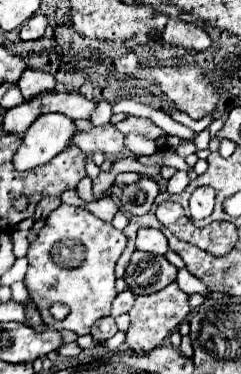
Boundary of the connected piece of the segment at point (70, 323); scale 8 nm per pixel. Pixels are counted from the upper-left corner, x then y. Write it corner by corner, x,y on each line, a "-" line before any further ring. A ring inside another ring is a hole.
68,204
58,206
46,218
44,228
38,232
36,240
30,242
30,248
28,248
28,254
26,254
28,272
26,272
24,284
28,288
28,294
30,294
32,302
38,306
44,324
54,328
54,330
72,330
78,336
82,336
82,334
90,332
90,326
98,318
108,316
112,300
116,296
116,290
114,290
114,280
116,280
114,278
114,266
116,266
116,260
120,258
124,246
126,246
124,234
118,232
110,222
104,222
104,220
96,218
94,214
90,214
84,208
76,208
76,206
68,206
-
56,302
66,304
70,308
70,312
68,312
68,316
64,320
56,320
50,314
50,308

